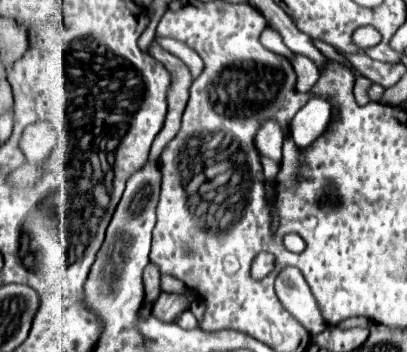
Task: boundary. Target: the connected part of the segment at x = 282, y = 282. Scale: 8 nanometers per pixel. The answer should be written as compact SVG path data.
M284 268L276 276L274 290L282 306L300 320L300 324L310 332L310 336L316 336L326 328L326 322L318 312L314 296L308 290L304 276L297 268Z

